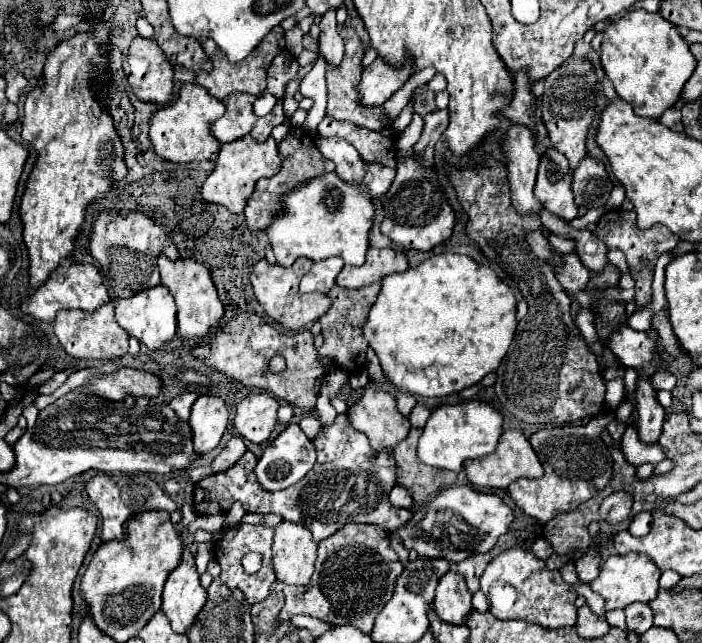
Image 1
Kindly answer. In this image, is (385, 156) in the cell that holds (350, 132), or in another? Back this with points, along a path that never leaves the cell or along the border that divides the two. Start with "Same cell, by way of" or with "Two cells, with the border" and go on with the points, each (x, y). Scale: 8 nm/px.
Same cell, by way of (368, 143)

